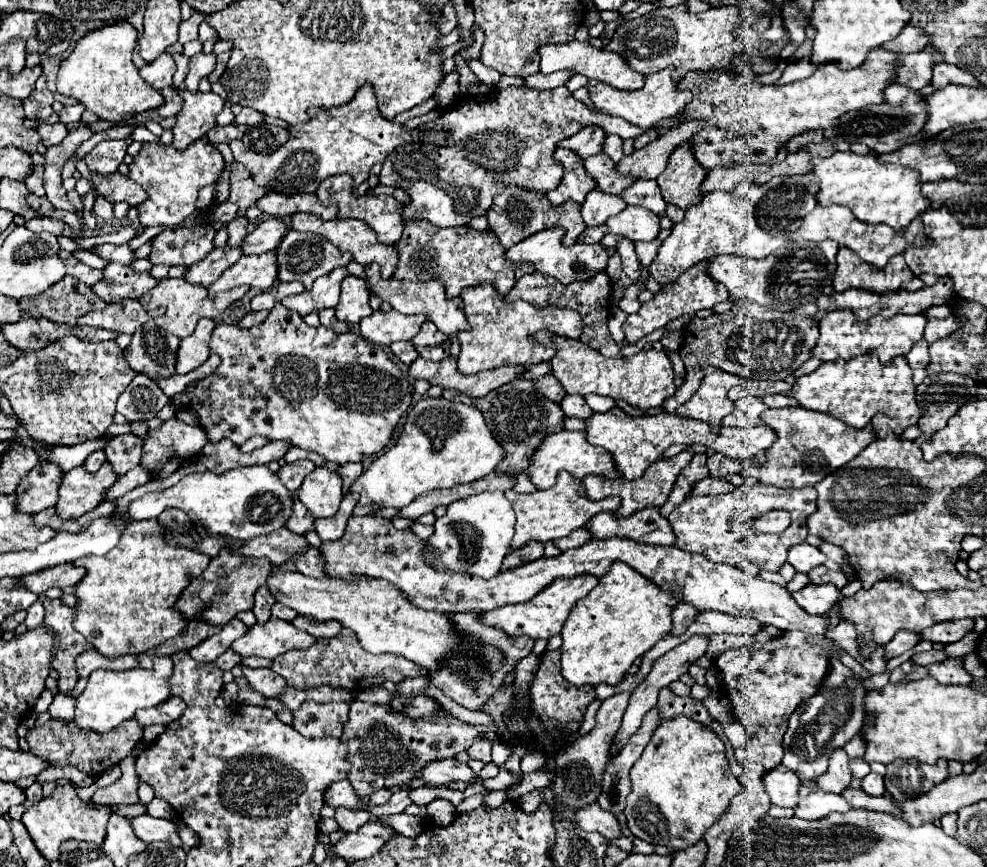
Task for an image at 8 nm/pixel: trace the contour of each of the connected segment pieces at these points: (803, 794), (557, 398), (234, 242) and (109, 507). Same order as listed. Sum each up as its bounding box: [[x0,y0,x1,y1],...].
[[796,784,852,820],[536,374,566,402],[226,217,249,247],[77,499,116,525]]

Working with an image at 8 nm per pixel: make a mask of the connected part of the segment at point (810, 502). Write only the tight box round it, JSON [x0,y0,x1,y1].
[668,484,816,572]

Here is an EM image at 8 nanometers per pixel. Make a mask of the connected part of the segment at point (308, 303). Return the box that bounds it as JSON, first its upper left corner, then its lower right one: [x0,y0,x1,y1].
[282,268,350,316]

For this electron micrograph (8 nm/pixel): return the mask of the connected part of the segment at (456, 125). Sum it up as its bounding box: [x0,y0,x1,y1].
[382,86,644,228]

